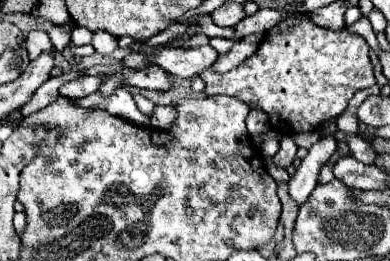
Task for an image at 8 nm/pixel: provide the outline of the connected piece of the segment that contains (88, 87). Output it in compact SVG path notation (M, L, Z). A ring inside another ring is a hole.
M78 76L78 78L70 80L68 84L60 86L60 94L70 96L70 98L84 98L84 96L96 92L104 80L106 80L106 76Z

